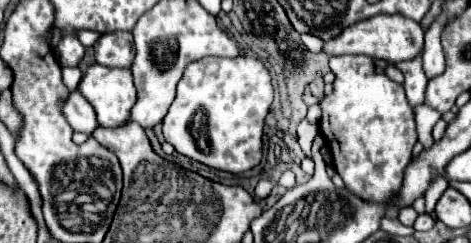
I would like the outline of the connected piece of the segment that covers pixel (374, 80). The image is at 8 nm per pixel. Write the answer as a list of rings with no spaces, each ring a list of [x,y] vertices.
[[[330,56],[330,70],[334,72],[336,80],[332,94],[324,96],[324,104],[320,102],[320,132],[326,140],[326,146],[330,148],[334,168],[342,176],[346,188],[356,196],[362,196],[362,200],[386,202],[402,186],[406,164],[410,162],[412,148],[418,140],[412,106],[406,100],[404,88],[392,82],[386,74],[378,74],[374,60],[368,56]]]

